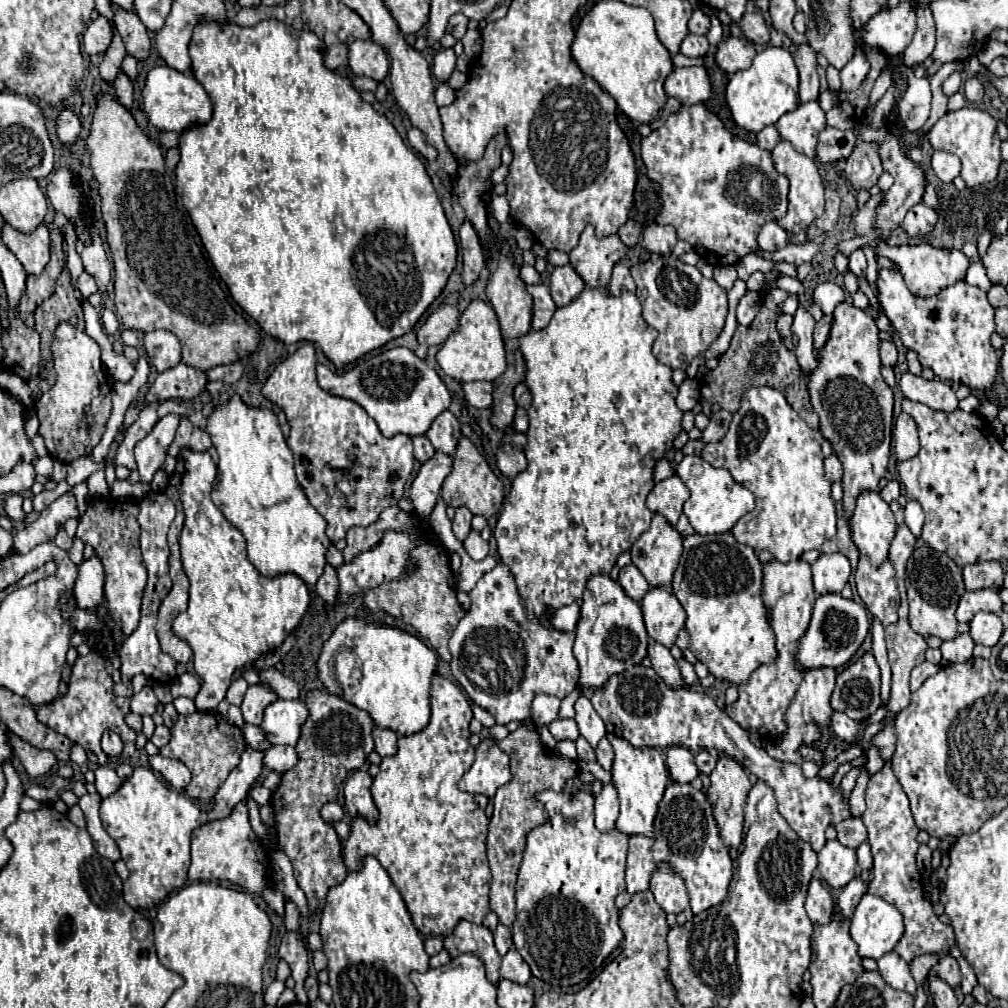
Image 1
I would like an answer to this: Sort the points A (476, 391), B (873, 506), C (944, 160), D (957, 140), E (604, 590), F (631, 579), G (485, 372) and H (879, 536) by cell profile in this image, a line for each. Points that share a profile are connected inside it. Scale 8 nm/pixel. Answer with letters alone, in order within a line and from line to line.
A
B H
C
D
E
F
G

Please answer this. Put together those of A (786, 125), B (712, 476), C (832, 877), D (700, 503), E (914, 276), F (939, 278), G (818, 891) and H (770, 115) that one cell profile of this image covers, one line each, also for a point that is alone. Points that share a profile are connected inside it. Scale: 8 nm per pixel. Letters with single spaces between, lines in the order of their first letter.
A
B D
C
E F
G
H

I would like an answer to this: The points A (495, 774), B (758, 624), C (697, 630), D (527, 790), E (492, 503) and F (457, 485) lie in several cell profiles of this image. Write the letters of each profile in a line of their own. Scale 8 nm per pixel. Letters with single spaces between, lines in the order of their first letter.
A
B C
D
E F

